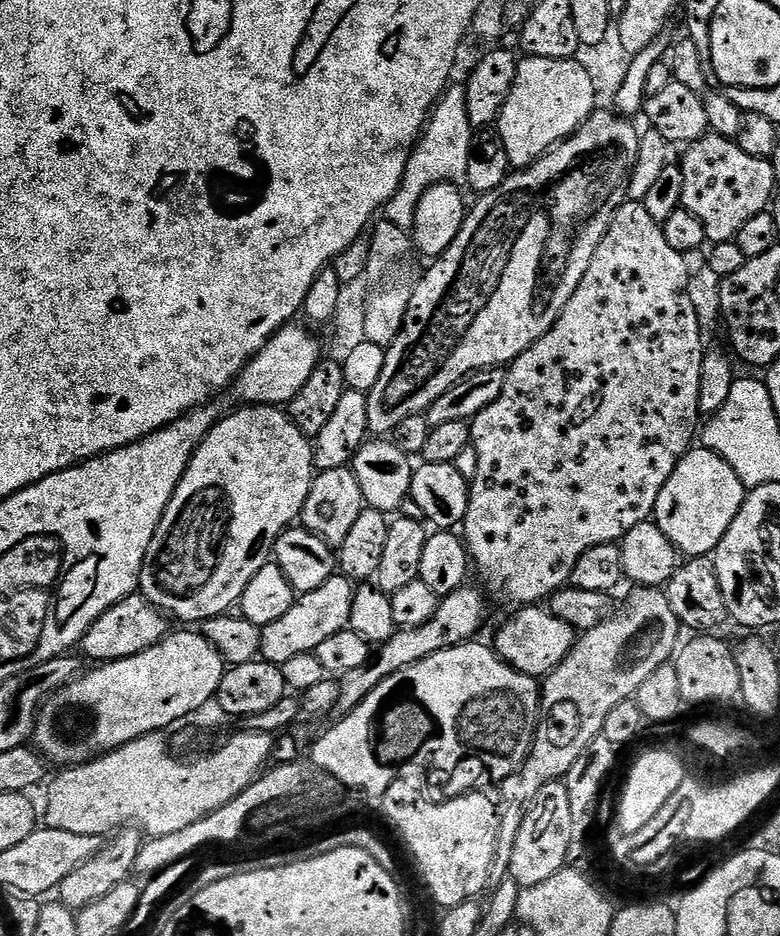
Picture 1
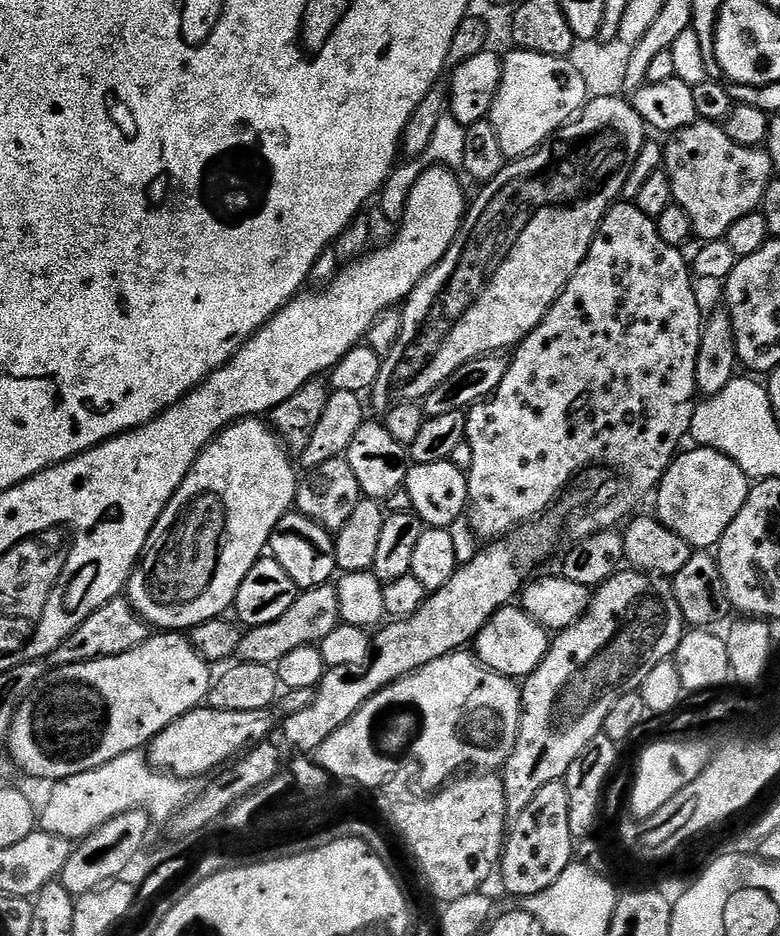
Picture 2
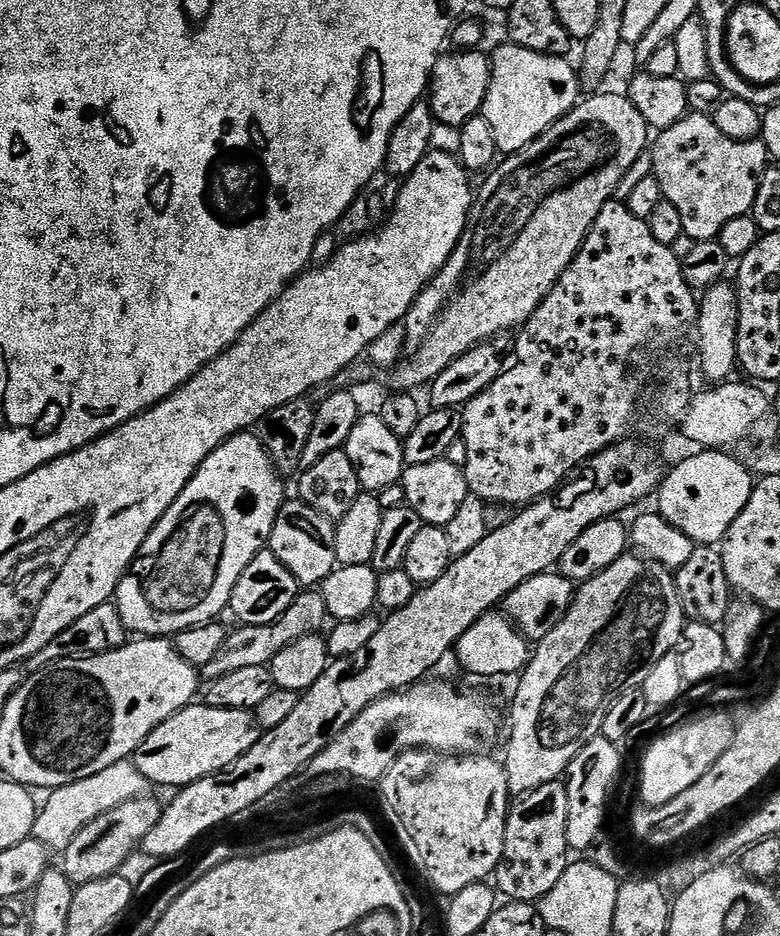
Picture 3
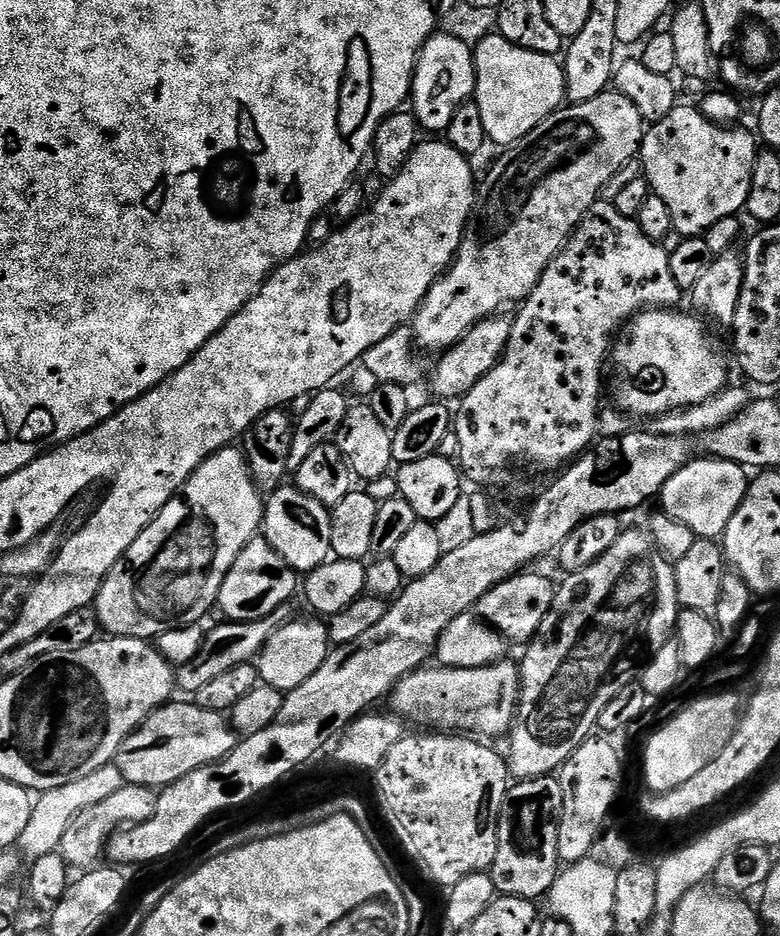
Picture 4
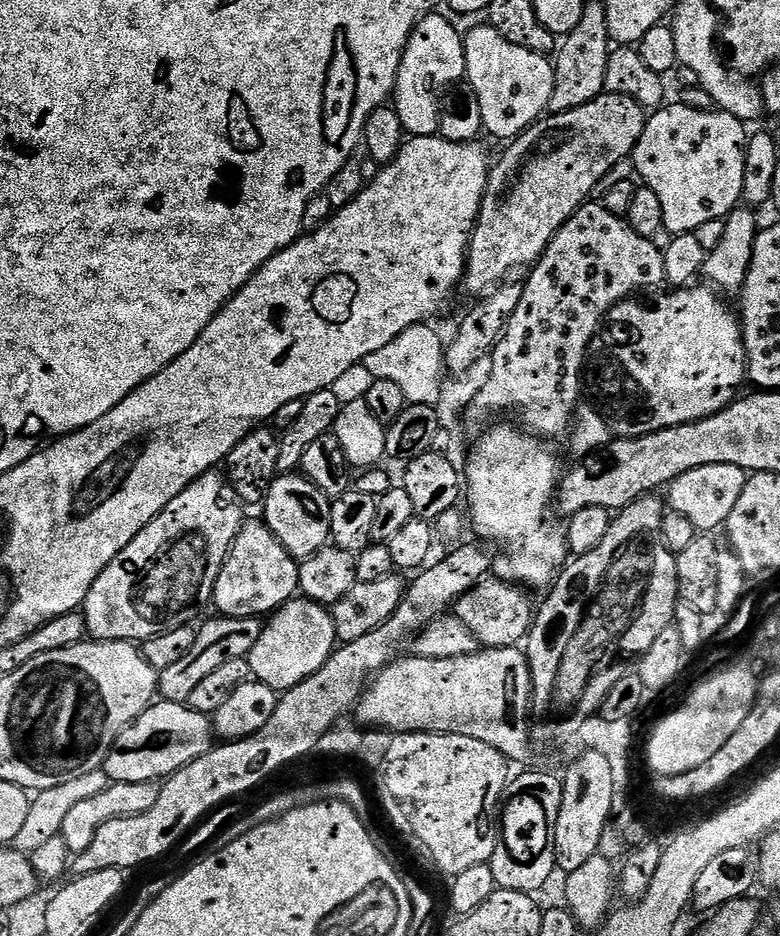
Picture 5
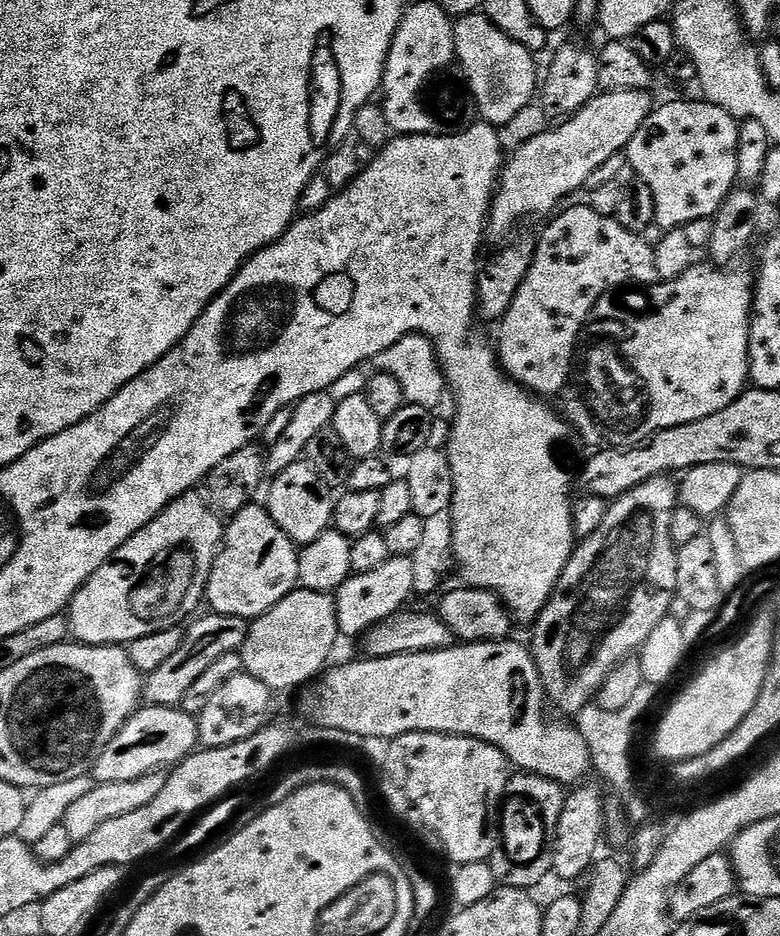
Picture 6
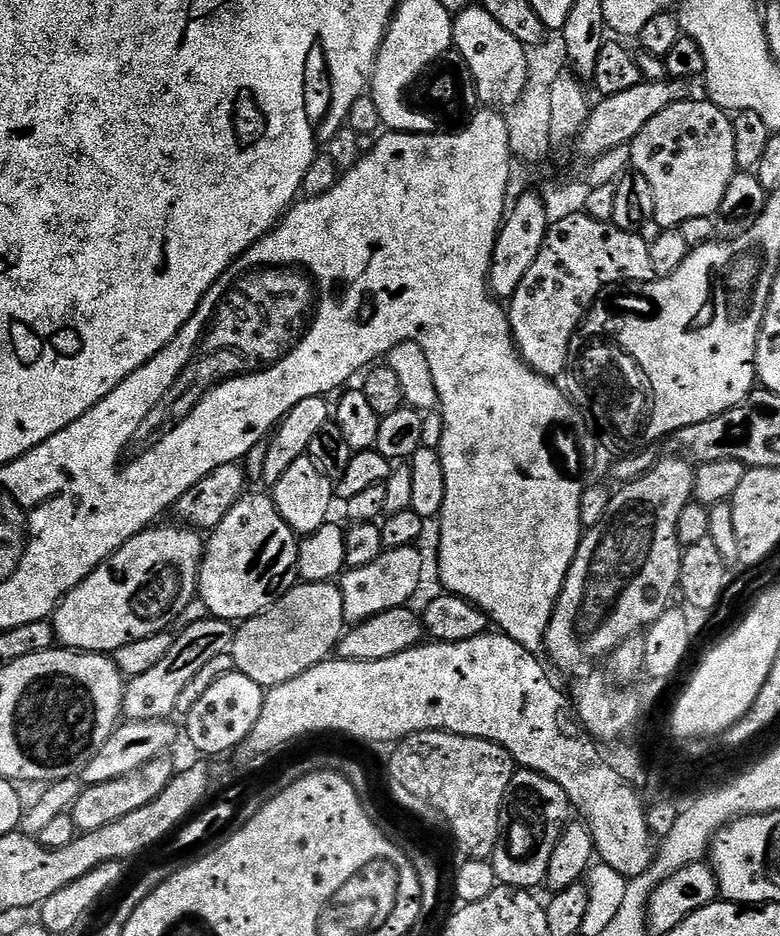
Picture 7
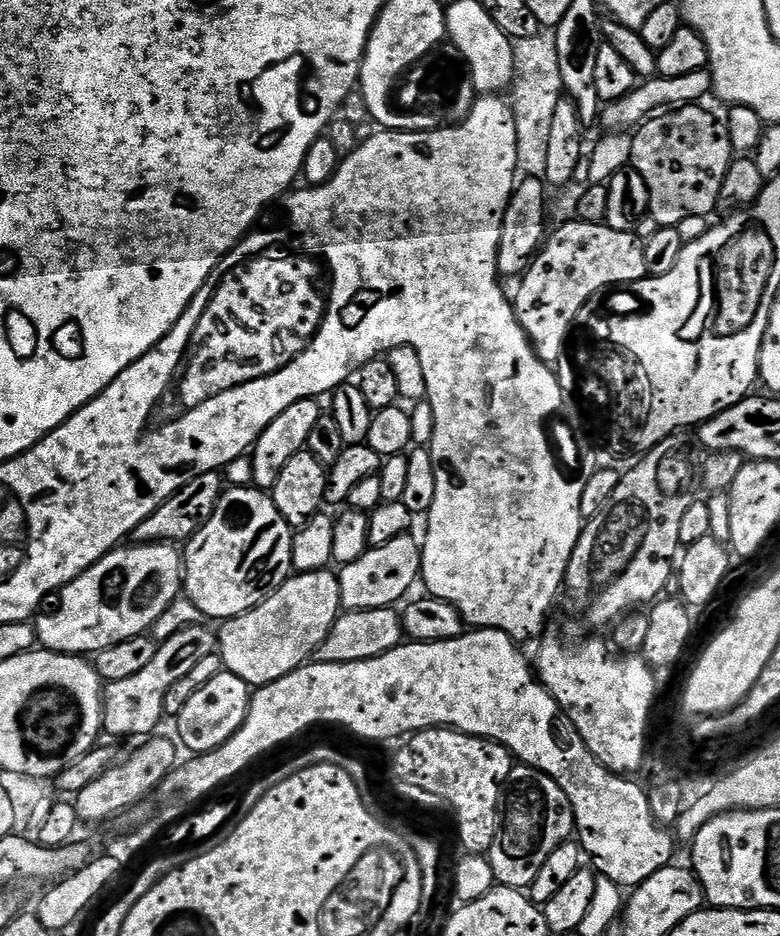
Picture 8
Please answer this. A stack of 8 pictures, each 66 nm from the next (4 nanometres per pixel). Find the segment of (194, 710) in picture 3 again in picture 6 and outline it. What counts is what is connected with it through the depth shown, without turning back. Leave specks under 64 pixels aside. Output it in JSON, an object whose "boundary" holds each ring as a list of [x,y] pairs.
{"boundary":[[[144,706],[110,738],[106,750],[98,754],[90,775],[96,784],[134,782],[134,778],[142,778],[142,774],[171,769],[197,751],[199,744],[195,716],[181,712],[176,706]]]}

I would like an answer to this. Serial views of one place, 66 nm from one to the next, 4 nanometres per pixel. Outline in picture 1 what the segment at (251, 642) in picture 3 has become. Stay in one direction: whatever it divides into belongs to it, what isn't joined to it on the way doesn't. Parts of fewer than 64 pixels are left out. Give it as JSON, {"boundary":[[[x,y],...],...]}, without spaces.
{"boundary":[[[334,574],[318,590],[297,595],[293,599],[290,610],[278,618],[278,622],[270,622],[260,629],[260,656],[271,664],[285,664],[290,658],[298,658],[298,654],[315,653],[326,638],[345,631],[350,622],[352,609],[353,581],[348,577]]]}

